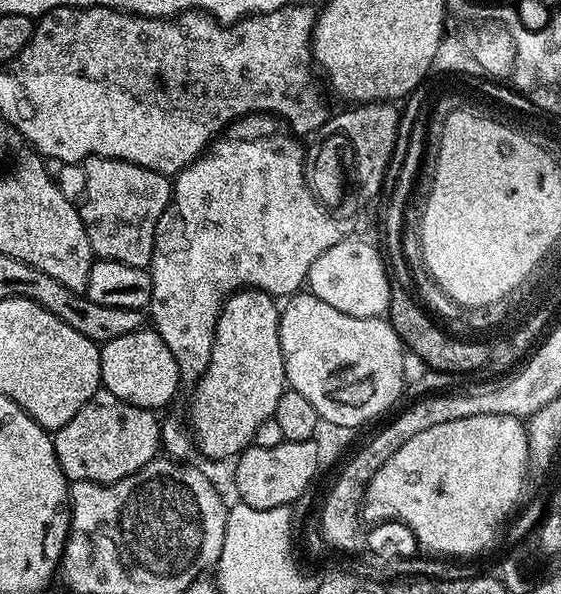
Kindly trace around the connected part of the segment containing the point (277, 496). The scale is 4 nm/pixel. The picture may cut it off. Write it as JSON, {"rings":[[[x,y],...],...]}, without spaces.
{"rings":[[[282,441],[276,447],[260,447],[251,444],[238,454],[234,465],[234,489],[238,492],[237,500],[248,507],[271,509],[272,507],[290,507],[293,501],[298,501],[306,493],[306,488],[314,481],[314,476],[320,473],[316,457],[317,443],[309,441]]]}

